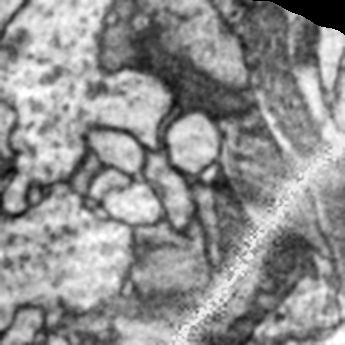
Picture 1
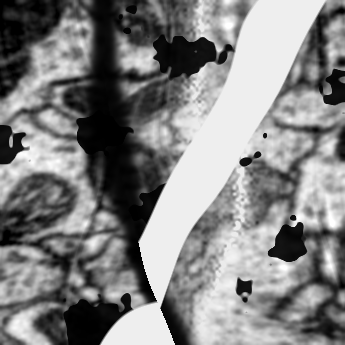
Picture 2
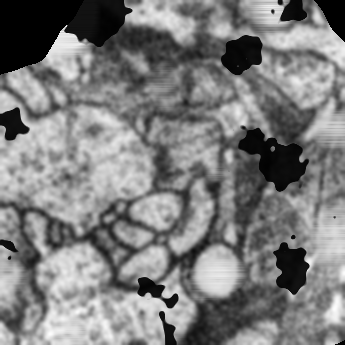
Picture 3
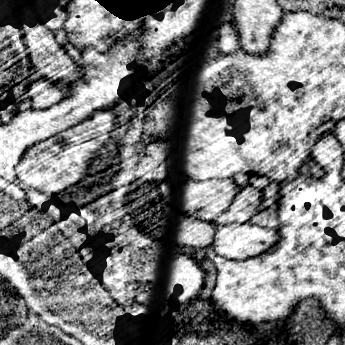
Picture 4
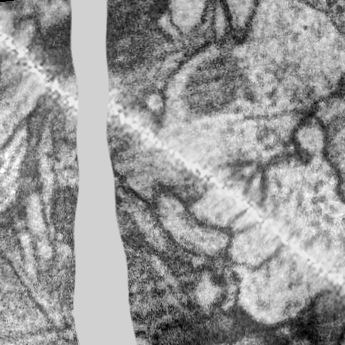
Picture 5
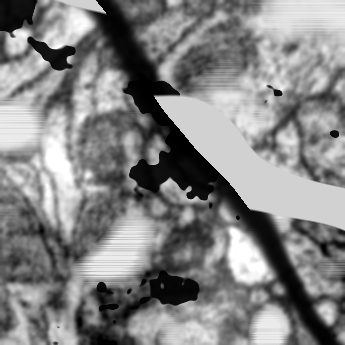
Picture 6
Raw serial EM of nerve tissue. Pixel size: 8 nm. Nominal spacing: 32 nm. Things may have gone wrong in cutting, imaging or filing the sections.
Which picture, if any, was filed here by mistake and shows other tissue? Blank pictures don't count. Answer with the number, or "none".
2

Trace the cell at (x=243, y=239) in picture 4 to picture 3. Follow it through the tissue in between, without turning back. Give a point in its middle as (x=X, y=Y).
(x=140, y=269)

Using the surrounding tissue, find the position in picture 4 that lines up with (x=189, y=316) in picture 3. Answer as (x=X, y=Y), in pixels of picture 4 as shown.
(x=225, y=304)

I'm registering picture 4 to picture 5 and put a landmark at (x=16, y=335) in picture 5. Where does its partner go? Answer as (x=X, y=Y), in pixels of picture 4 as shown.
(x=73, y=313)

